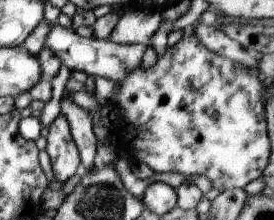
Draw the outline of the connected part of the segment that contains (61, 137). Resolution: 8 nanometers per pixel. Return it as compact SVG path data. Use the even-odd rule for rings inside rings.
M59 114L44 130L44 135L56 184L62 185L82 169L79 151L65 115Z

